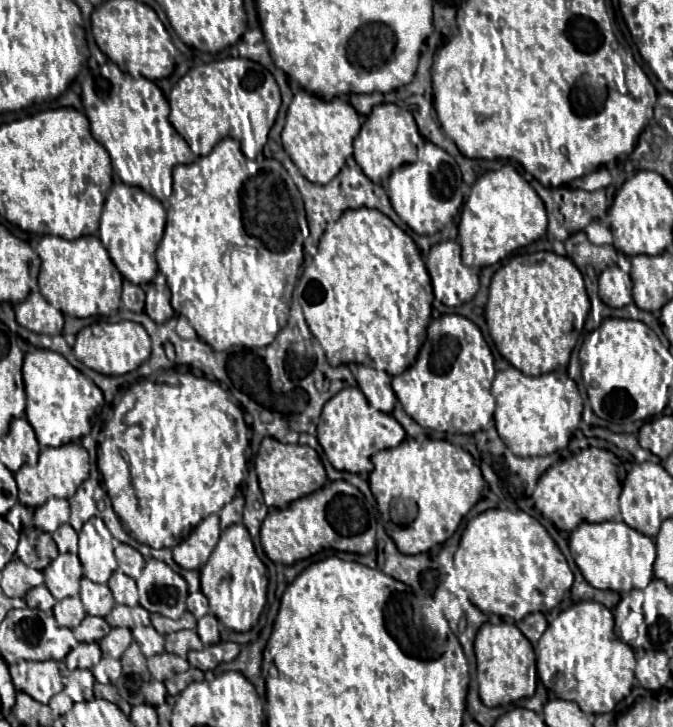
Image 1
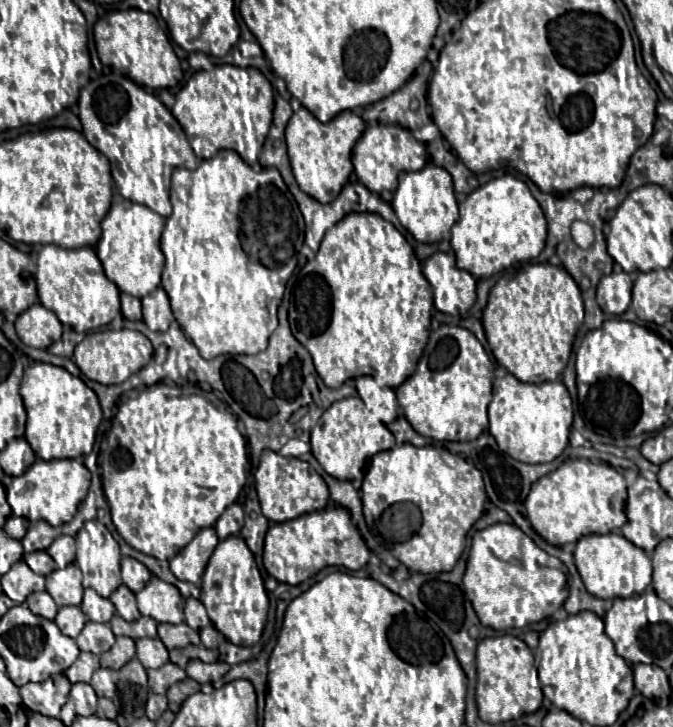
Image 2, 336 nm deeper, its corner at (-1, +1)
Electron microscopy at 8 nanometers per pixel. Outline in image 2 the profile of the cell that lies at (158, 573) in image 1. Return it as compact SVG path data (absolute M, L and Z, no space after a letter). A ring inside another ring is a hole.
M152 577L148 585L136 595L138 609L142 615L152 617L158 623L182 623L184 621L184 599L180 591L158 579Z

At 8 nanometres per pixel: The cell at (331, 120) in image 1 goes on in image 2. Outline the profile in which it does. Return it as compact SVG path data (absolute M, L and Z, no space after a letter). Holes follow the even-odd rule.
M300 109L292 115L286 127L286 143L288 143L288 157L292 163L292 173L296 183L304 193L312 199L320 201L322 205L332 203L342 187L346 185L350 173L354 171L350 155L354 143L364 133L366 125L354 111L342 111L328 123L320 123L308 109Z

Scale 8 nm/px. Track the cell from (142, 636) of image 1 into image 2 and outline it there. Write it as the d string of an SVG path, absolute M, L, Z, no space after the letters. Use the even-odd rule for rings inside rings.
M140 639L136 641L136 659L146 667L146 669L158 669L168 663L168 649L164 643L156 639Z

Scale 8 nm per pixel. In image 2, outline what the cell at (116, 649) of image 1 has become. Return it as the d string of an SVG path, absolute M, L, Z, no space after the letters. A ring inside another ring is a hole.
M118 637L116 645L110 651L106 651L106 653L100 655L100 665L118 671L118 669L122 669L134 657L134 653L136 653L134 639L130 639L130 637Z

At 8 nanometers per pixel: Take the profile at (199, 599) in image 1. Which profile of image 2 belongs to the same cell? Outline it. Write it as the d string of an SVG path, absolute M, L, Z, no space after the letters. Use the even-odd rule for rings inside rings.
M186 599L186 607L184 607L184 623L190 625L192 629L204 629L210 619L208 619L208 613L206 613L206 607L198 601L198 599Z

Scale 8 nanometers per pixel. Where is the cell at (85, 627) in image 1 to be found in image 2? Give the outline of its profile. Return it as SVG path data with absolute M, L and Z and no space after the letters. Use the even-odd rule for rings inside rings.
M88 621L82 633L76 637L76 645L80 651L90 651L94 655L100 655L108 651L114 645L116 637L110 629L110 623L94 623Z

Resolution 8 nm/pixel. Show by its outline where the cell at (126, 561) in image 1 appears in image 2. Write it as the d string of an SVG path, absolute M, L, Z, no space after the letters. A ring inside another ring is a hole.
M122 557L122 583L132 589L134 593L138 593L148 581L150 581L152 573L136 559L132 557Z

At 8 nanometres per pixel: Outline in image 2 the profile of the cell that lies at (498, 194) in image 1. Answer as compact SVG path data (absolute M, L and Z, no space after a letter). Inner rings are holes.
M502 175L498 179L488 181L486 185L474 189L462 203L460 203L460 219L452 227L452 253L456 257L456 263L460 269L468 269L476 279L490 277L498 271L508 269L514 263L530 261L540 255L540 251L546 245L546 219L538 205L538 201L532 197L530 189L518 181L514 175Z

